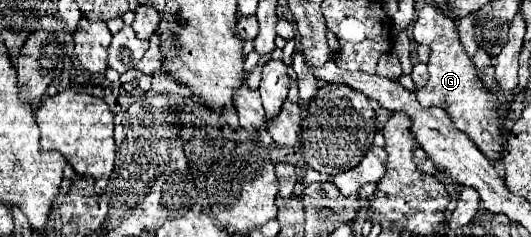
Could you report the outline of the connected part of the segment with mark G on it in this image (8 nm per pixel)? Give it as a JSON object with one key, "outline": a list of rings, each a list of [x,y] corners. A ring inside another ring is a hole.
{"outline":[[[414,24],[412,36],[418,44],[428,44],[432,48],[430,62],[428,62],[430,78],[428,78],[426,86],[416,92],[418,102],[426,108],[428,106],[444,108],[450,114],[454,126],[458,130],[462,130],[464,134],[468,134],[468,138],[480,150],[484,150],[484,154],[490,160],[500,158],[498,152],[502,148],[502,126],[500,126],[498,108],[502,102],[484,88],[482,80],[478,78],[478,74],[472,66],[472,60],[460,46],[456,26],[416,26]]]}

